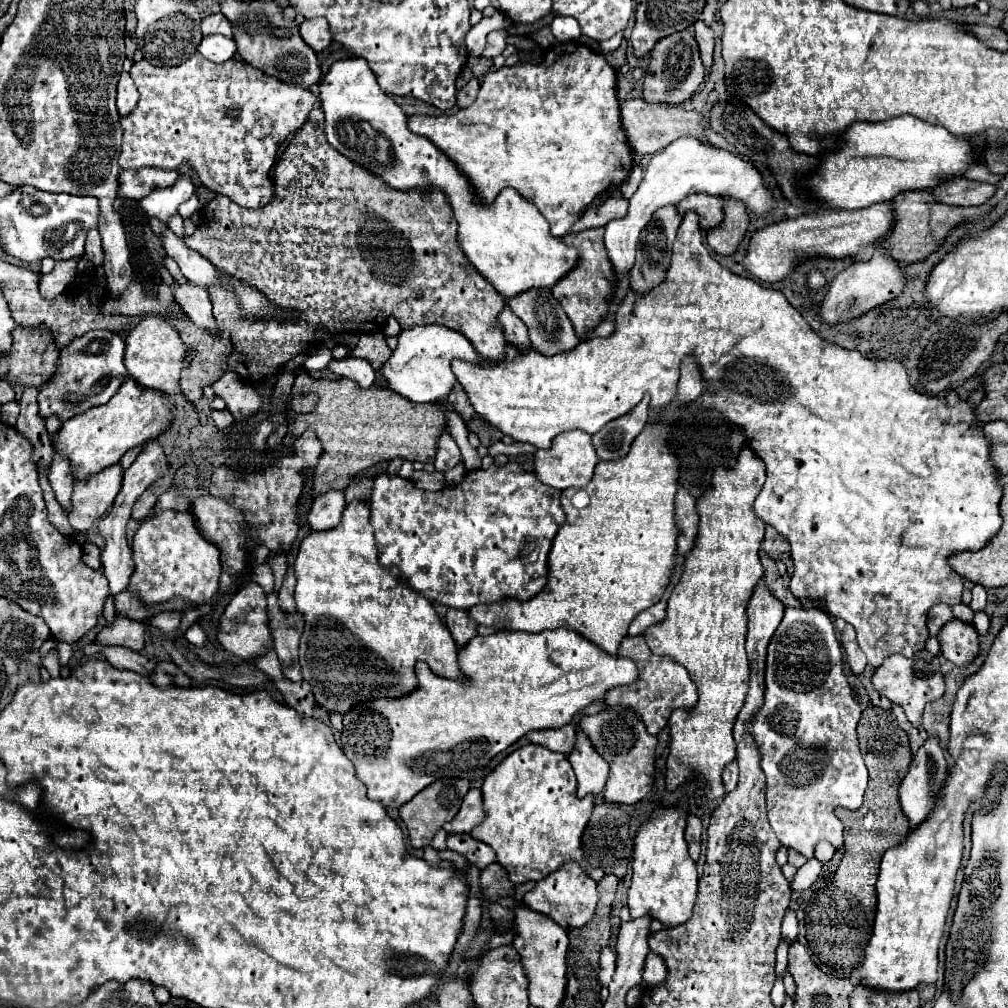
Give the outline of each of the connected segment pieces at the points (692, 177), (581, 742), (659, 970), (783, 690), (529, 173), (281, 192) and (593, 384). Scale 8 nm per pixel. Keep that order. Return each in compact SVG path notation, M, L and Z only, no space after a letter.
M679 138L671 146L667 146L663 152L653 154L645 168L645 176L637 188L637 192L629 200L629 212L621 220L611 220L605 226L605 246L609 252L609 258L613 262L615 274L617 274L617 284L621 278L631 270L635 262L635 250L637 250L637 240L641 230L649 224L651 216L655 214L657 208L677 204L683 200L687 194L695 192L707 192L707 194L719 194L719 196L729 196L735 200L745 202L745 206L757 214L767 214L773 208L773 196L769 188L765 186L761 174L751 162L745 162L743 158L715 148L711 144L703 144L695 138Z
M577 728L577 744L569 754L569 762L577 776L577 796L597 796L607 782L609 764L595 752L589 738Z
M649 952L647 960L645 960L645 966L643 966L643 982L645 982L645 986L663 984L665 974L667 974L667 968L663 964L663 958Z
M819 606L785 608L785 616L767 646L763 708L747 720L747 728L759 748L761 768L767 776L765 800L769 824L783 846L797 850L805 858L813 858L815 844L819 840L827 840L835 848L841 848L843 822L835 816L835 808L843 806L855 810L863 804L867 766L857 742L859 718L861 706L853 698L851 686L843 674L841 644L835 636L831 616Z
M557 44L553 50L551 50L557 58L551 66L547 66L545 62L543 64L515 64L511 68L499 68L495 72L489 72L485 74L485 80L481 82L481 88L479 88L479 94L477 94L477 100L469 106L469 108L463 108L463 110L457 110L455 114L441 114L441 116L409 116L407 118L407 126L427 138L429 142L433 142L441 152L447 154L447 158L459 166L459 172L463 172L463 176L469 180L471 184L471 190L473 194L483 202L483 204L491 204L493 198L503 190L503 188L515 188L525 200L533 202L539 212L549 220L551 224L551 234L561 238L565 236L571 226L579 220L579 214L583 212L583 208L587 208L595 196L599 196L601 192L605 192L609 186L615 186L615 184L621 184L629 172L631 172L631 166L633 166L633 154L631 154L631 148L627 144L627 138L625 138L625 132L621 128L621 120L619 120L619 102L617 102L617 88L615 88L615 70L605 62L605 58L601 54L595 54L593 50L589 50L587 46L583 44Z
M321 108L309 112L305 124L295 132L277 162L275 198L267 206L247 210L225 196L215 196L201 210L201 220L203 224L187 236L185 244L215 264L215 268L227 272L227 276L263 292L263 296L277 308L299 312L299 320L291 320L291 324L283 324L283 320L269 320L267 324L261 320L243 320L243 316L239 316L239 300L235 300L229 286L211 288L217 334L199 328L193 322L173 318L173 314L183 312L179 304L169 308L167 318L179 330L184 344L195 351L193 362L181 372L181 388L191 402L201 398L203 388L215 384L225 372L235 372L245 382L257 382L277 374L291 358L319 344L319 338L313 336L317 330L327 330L329 336L341 332L383 332L389 316L395 316L401 328L411 328L415 324L441 324L453 328L467 336L475 352L487 360L487 364L497 364L505 358L507 342L499 324L505 296L499 296L493 284L463 256L463 250L455 240L457 220L445 194L439 188L427 188L427 192L419 192L419 188L411 188L411 192L387 188L379 176L371 176L365 168L347 160L327 142Z
M694 211L685 214L678 229L677 258L673 260L667 280L653 288L649 294L639 296L629 290L627 298L621 302L619 312L615 316L615 332L609 338L589 338L587 342L581 342L575 350L563 352L557 356L543 356L539 352L527 352L525 356L515 356L507 362L501 362L497 366L485 366L475 364L467 360L451 360L451 368L455 372L455 378L463 386L463 390L469 396L469 402L473 404L475 412L485 418L491 426L501 430L503 434L511 436L517 442L529 442L537 448L551 448L551 442L557 434L565 430L583 430L589 434L599 432L607 422L627 414L635 404L641 402L645 392L651 394L651 408L661 410L665 408L677 394L677 382L679 382L679 366L683 356L693 354L699 362L699 368L703 372L703 378L711 388L715 388L715 396L709 392L697 400L699 408L713 408L725 414L733 424L741 426L747 436L749 448L765 462L767 468L767 482L761 490L761 494L755 500L757 516L771 524L779 534L783 534L791 544L791 554L795 562L795 572L791 576L789 588L795 598L799 600L811 600L821 602L825 610L831 616L839 616L845 622L849 622L857 632L859 648L865 652L869 664L873 668L879 668L879 664L891 656L891 654L903 654L911 658L917 650L925 648L925 642L929 638L927 630L927 612L935 604L949 604L955 606L961 602L963 594L963 578L951 568L949 556L957 552L977 552L985 548L995 534L1001 528L1001 516L999 516L999 502L1003 498L1003 486L999 484L1001 472L991 460L991 444L985 440L983 424L977 422L977 416L969 402L959 402L957 406L947 406L943 398L939 396L925 396L917 392L907 378L907 370L901 362L885 362L885 360L869 360L859 356L855 350L845 350L841 346L829 344L821 340L805 322L805 318L785 300L785 296L773 288L765 288L759 282L751 278L743 278L715 262L705 246L704 236L699 227L698 215Z

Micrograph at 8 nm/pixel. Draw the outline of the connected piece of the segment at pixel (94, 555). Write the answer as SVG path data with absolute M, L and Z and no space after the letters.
M85 544L83 546L83 560L89 564L89 568L93 566L93 568L97 568L97 566L101 566L101 562L99 562L99 548L95 546L95 544Z

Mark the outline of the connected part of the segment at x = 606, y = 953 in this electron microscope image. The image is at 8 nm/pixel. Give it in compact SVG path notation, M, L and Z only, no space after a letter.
M603 948L603 952L601 952L601 972L599 972L599 980L601 980L603 986L609 986L613 972L615 972L615 954L611 952L611 948Z

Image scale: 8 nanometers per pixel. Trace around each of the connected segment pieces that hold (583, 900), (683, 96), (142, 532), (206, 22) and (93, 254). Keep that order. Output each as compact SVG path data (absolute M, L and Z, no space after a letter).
M565 864L557 872L539 880L537 886L523 896L523 906L533 908L533 912L545 914L563 928L581 928L591 920L597 906L597 884L591 880L577 864Z
M691 30L675 32L655 44L649 54L649 70L643 80L643 100L655 104L683 104L691 100L699 84L703 82L705 68L699 58L699 48Z
M163 510L157 516L143 520L133 536L131 550L135 572L129 590L139 592L147 606L167 602L173 596L189 598L201 606L219 588L222 571L219 550L199 534L191 512Z
M213 14L213 16L203 18L201 30L203 30L203 36L207 36L207 34L223 34L227 38L233 36L231 34L231 24L223 14Z
M91 228L91 230L87 232L85 258L87 258L93 266L101 266L101 264L103 264L103 246L101 246L101 236L99 236L97 228Z

